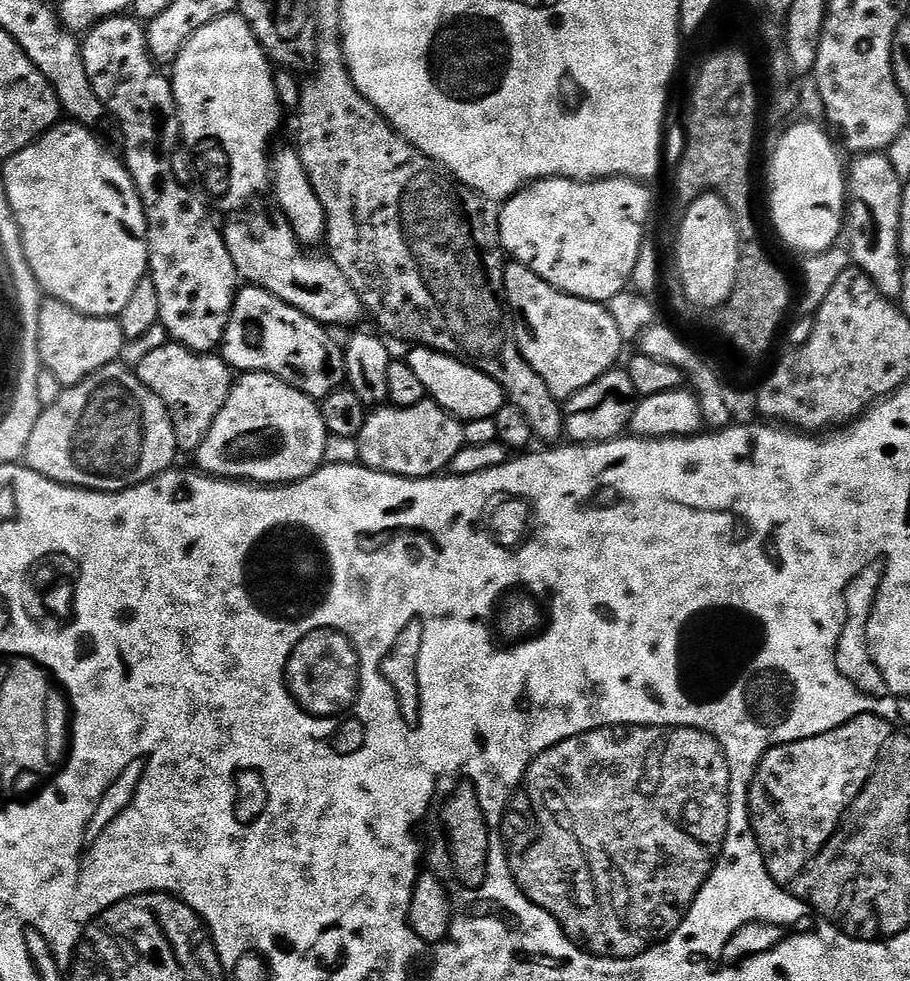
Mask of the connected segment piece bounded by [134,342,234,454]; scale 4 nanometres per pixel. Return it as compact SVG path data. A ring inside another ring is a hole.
M163 342L139 357L136 377L166 406L172 419L176 446L181 453L194 454L202 446L218 410L226 402L234 383L233 369L228 367L223 355L192 352L175 342Z

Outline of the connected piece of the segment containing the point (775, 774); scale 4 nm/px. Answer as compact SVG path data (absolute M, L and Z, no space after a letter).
M867 712L826 734L775 744L760 760L749 785L748 798L754 802L754 831L760 854L768 868L769 877L775 880L777 885L791 885L827 846L828 839L840 827L848 809L872 777L872 771L880 761L880 754L888 747L893 735L893 725L880 716Z

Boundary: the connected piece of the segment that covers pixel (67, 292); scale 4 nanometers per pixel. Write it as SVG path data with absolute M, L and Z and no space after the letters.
M61 122L50 132L45 132L39 140L35 140L30 146L26 146L18 154L7 157L4 164L4 180L2 186L6 190L8 205L12 207L12 214L17 218L20 227L22 246L25 248L26 261L30 264L30 269L34 272L34 277L40 283L40 289L45 297L66 302L74 310L78 310L87 316L111 316L119 318L122 310L126 307L126 302L130 302L130 297L134 295L134 289L138 287L138 282L142 282L149 275L148 270L148 223L144 207L140 201L138 190L130 178L128 168L119 155L107 152L100 145L97 133L93 129L84 127L83 124L75 122Z

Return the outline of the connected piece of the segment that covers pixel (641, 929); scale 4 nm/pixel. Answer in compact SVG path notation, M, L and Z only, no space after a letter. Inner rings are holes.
M634 724L631 726L609 726L606 728L595 728L592 732L584 732L580 736L574 738L566 738L562 742L558 742L550 750L546 750L541 756L536 756L534 762L526 770L524 775L524 783L520 785L518 791L513 795L511 805L504 814L504 847L508 850L508 865L512 871L516 884L526 893L531 900L538 906L542 906L550 915L557 920L562 926L562 930L568 937L583 948L584 951L590 953L591 956L604 956L607 960L628 960L631 956L640 956L643 952L648 951L654 944L659 944L661 940L667 940L674 934L674 930L678 930L678 926L684 921L684 916L688 913L696 895L700 892L701 886L708 880L709 874L712 872L713 866L716 865L720 858L720 852L724 849L724 839L726 838L727 823L722 819L728 814L728 791L730 790L730 782L732 775L730 774L730 766L728 759L722 747L717 740L708 732L701 732L699 728L658 728L655 726L645 726L643 724Z

